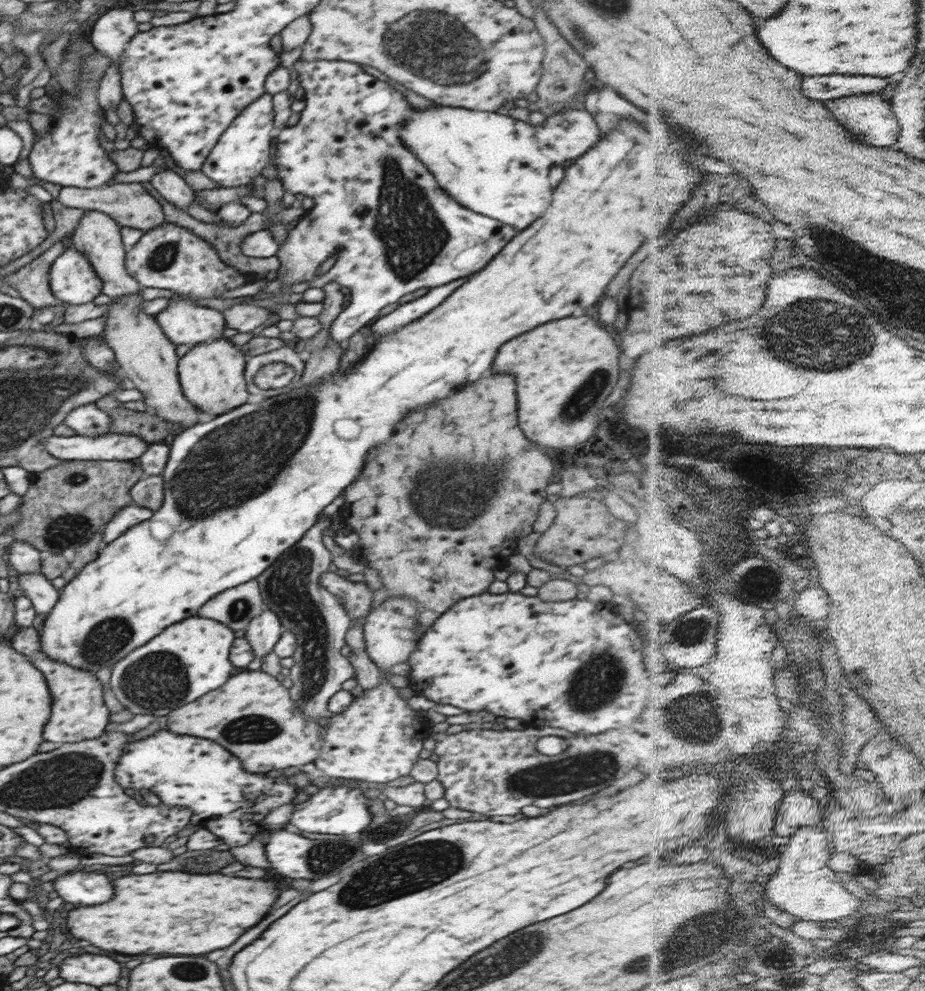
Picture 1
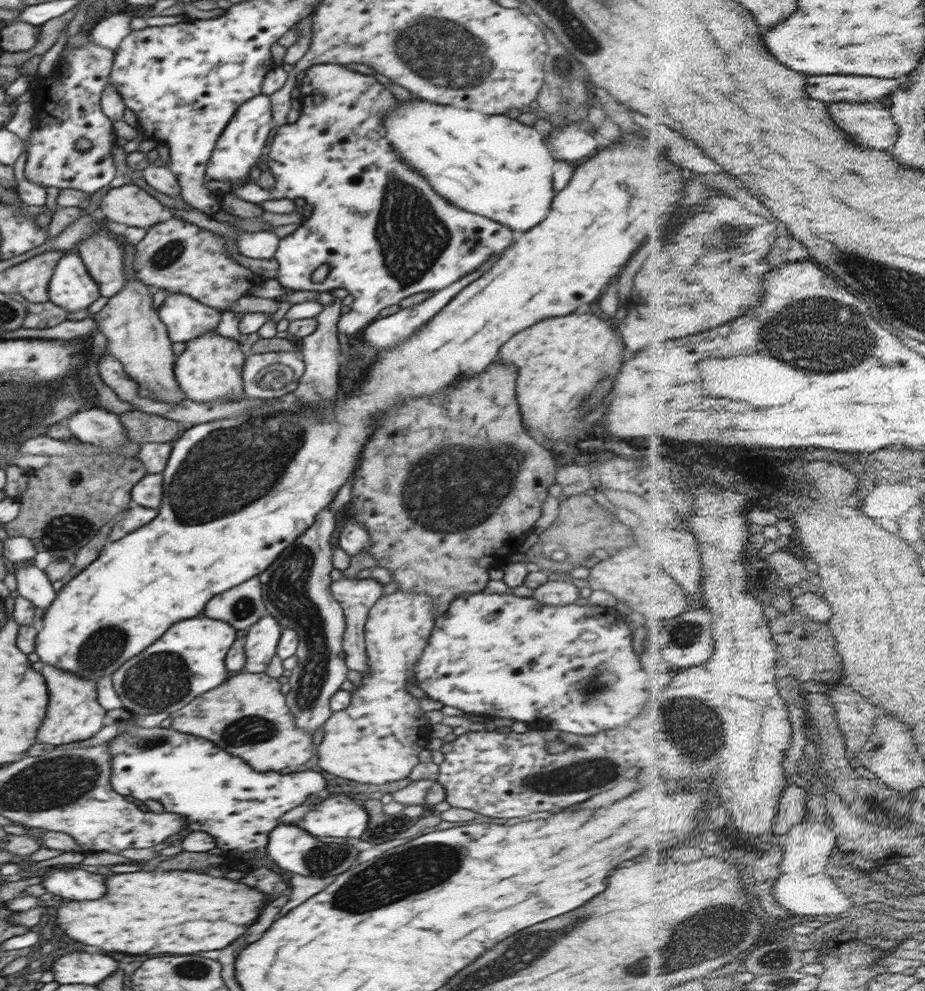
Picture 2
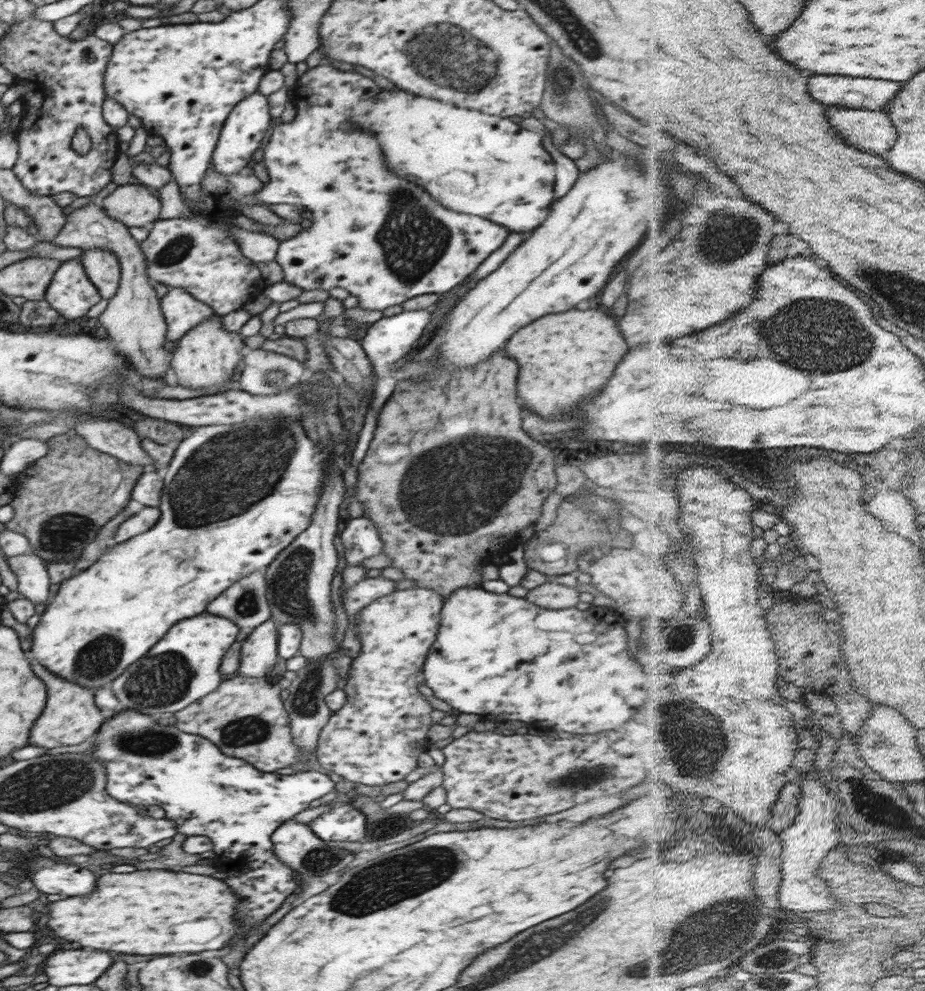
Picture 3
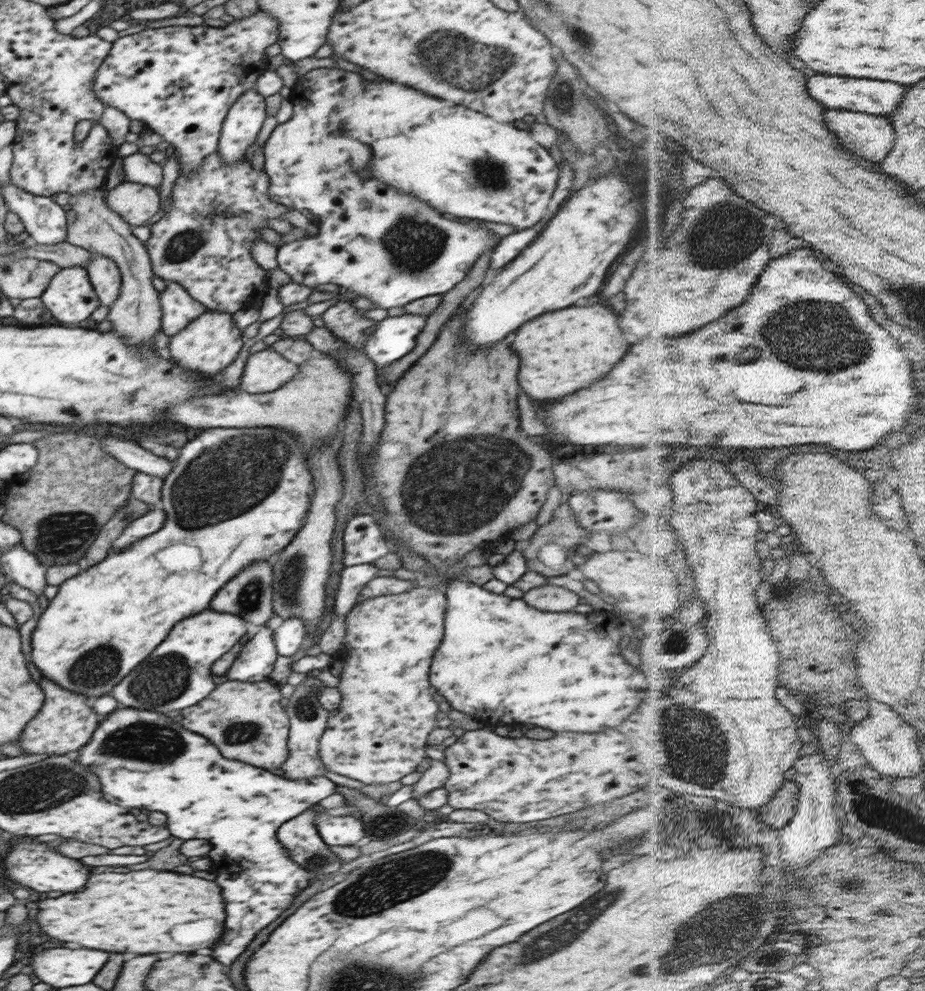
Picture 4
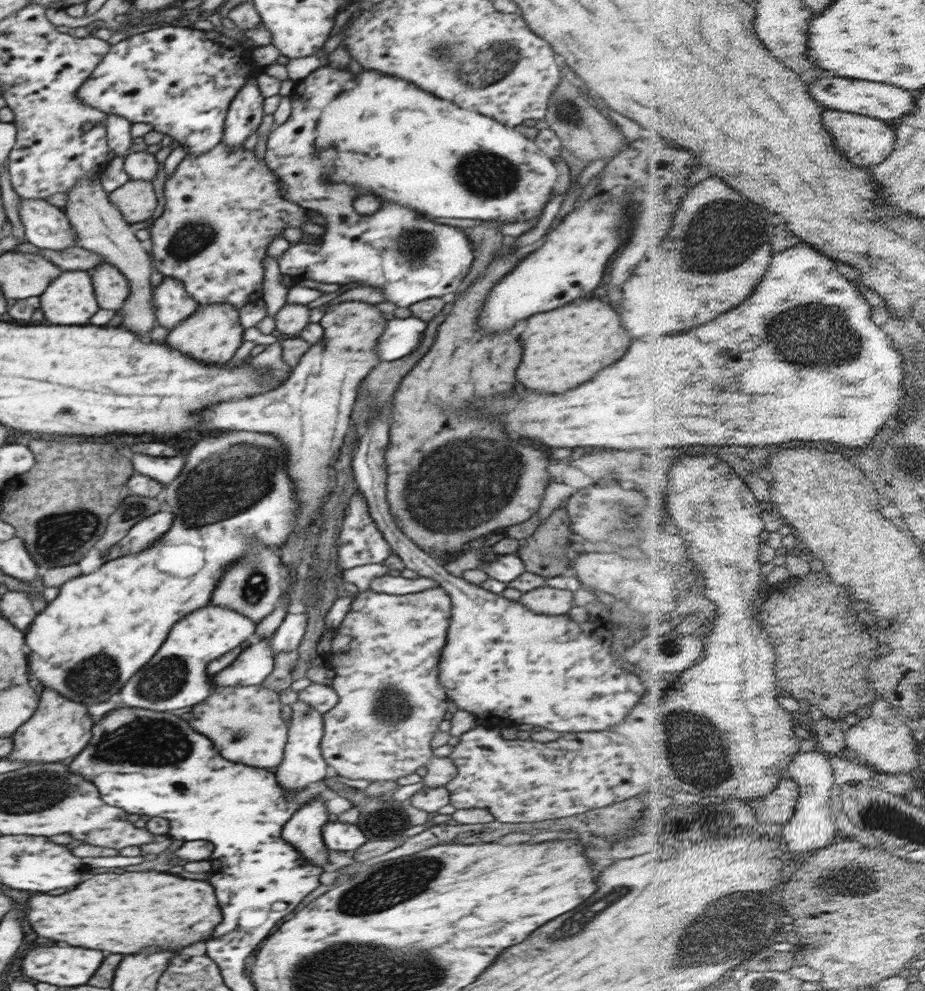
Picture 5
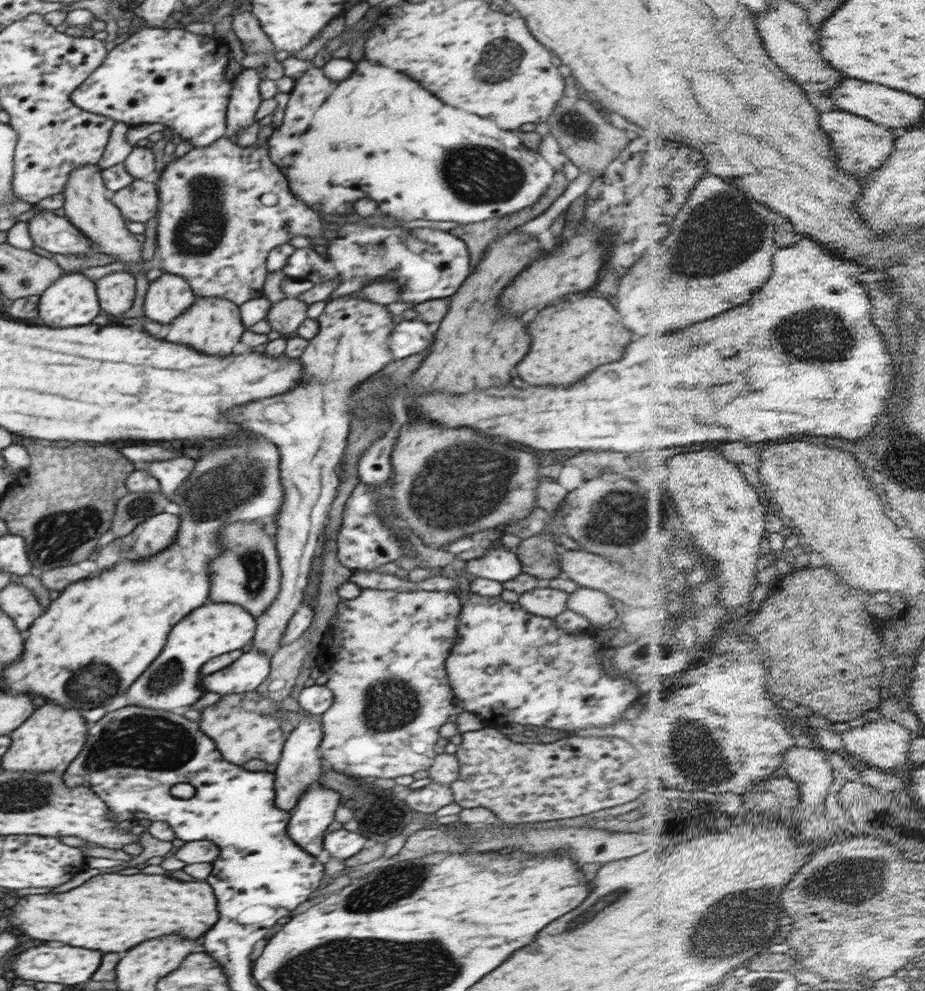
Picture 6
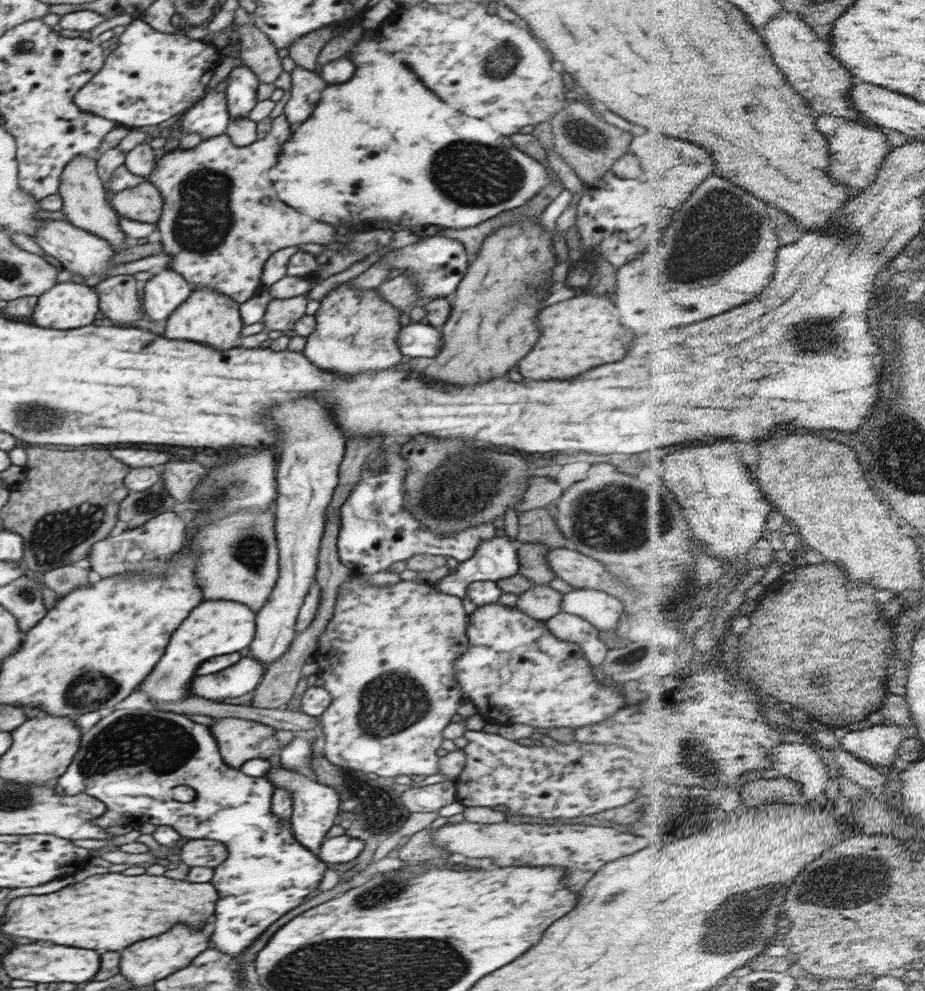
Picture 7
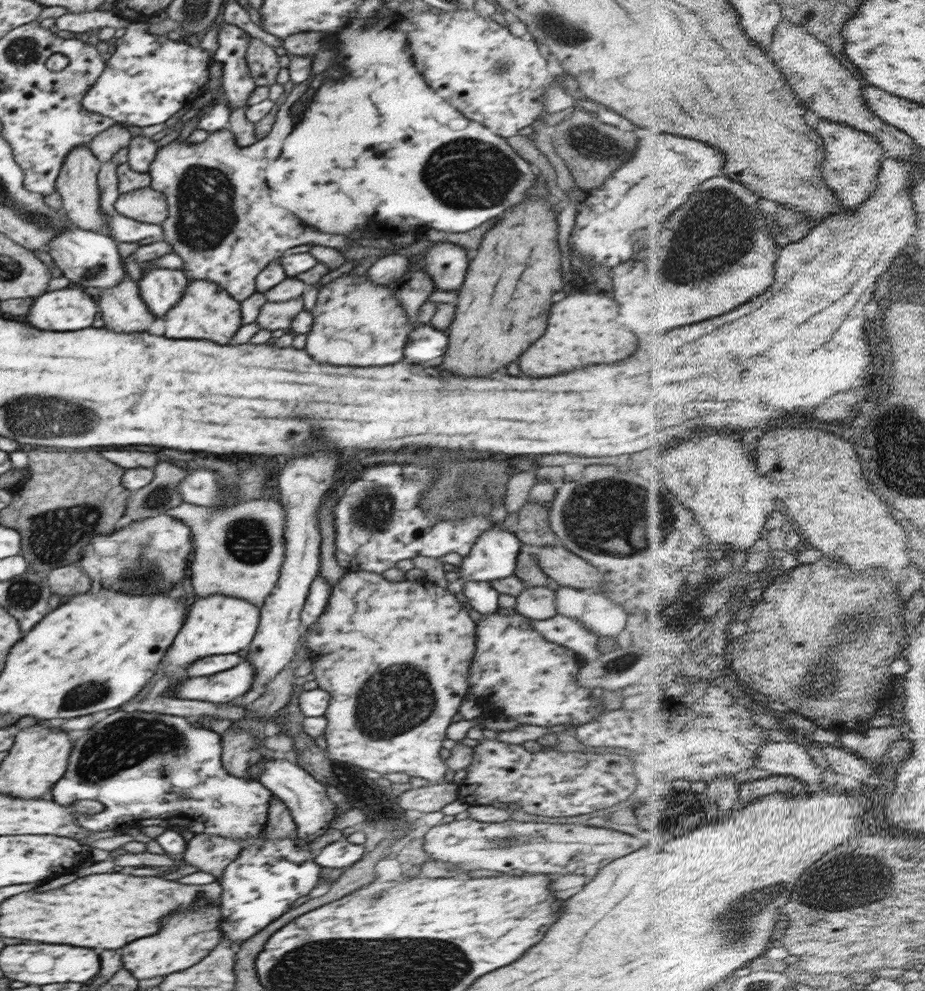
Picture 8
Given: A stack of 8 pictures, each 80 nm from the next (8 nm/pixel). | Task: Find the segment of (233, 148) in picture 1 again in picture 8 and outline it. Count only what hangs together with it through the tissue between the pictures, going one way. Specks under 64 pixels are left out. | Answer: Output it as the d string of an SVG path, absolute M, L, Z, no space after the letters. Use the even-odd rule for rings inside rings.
M224 23L218 31L217 36L218 50L216 50L213 60L223 65L223 75L221 76L222 86L228 97L228 106L231 108L248 107L247 100L257 83L251 77L251 72L246 60L246 49L250 44L251 36L242 30L239 26Z

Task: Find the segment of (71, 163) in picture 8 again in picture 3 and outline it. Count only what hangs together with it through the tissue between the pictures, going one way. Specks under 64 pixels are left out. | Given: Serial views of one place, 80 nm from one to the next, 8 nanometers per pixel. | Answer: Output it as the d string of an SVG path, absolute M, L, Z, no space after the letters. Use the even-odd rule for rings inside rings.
M94 199L79 201L74 205L74 211L66 217L67 221L62 230L53 238L54 246L76 247L90 250L91 248L105 248L113 252L119 260L121 279L117 293L108 301L104 312L93 325L102 325L107 330L111 345L126 358L128 364L142 376L162 379L164 372L170 368L164 342L167 339L167 324L161 311L160 299L156 297L156 290L150 284L147 275L147 262L140 243L128 232L123 222L112 218L102 207L102 203Z

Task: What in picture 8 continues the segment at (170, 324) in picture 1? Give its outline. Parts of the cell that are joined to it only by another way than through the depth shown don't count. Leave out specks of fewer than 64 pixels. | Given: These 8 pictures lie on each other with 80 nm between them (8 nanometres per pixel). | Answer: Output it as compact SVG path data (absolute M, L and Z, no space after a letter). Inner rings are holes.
M146 263L142 264L142 268L142 278L136 282L139 286L140 296L150 309L150 312L156 318L162 318L180 300L189 282L182 269L146 267Z

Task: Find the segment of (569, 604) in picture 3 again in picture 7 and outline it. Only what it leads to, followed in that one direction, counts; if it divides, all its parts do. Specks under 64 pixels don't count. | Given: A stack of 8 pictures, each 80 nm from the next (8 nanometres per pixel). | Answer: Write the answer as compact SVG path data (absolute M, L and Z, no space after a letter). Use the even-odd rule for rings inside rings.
M548 584L535 585L519 595L516 607L536 620L548 620L561 611L563 594Z

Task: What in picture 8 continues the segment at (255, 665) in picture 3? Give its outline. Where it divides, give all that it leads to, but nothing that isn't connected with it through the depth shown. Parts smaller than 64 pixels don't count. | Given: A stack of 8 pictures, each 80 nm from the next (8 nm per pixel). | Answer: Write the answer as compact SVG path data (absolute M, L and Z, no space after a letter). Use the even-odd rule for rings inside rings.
M246 660L238 666L200 678L188 678L174 686L172 698L182 700L202 700L212 704L228 703L238 696L244 695L254 683L256 671ZM196 682L196 684L194 684Z

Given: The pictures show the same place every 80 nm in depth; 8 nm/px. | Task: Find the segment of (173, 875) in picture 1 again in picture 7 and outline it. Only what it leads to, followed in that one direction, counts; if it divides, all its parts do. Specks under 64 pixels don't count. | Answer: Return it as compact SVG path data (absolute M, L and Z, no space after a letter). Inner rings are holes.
M96 874L52 894L30 894L10 900L4 912L2 932L18 938L48 940L64 946L100 950L102 954L108 950L114 952L126 948L144 938L158 936L178 922L200 928L214 914L216 900L218 892L210 882L190 884L184 880L148 874Z

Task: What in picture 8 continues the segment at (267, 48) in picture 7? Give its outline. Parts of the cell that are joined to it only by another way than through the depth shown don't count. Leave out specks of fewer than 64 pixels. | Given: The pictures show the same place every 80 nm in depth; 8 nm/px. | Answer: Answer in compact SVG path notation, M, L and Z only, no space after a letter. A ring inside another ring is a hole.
M251 37L245 58L251 77L257 86L269 86L276 83L276 76L278 76L278 71L281 68L279 57L267 43Z

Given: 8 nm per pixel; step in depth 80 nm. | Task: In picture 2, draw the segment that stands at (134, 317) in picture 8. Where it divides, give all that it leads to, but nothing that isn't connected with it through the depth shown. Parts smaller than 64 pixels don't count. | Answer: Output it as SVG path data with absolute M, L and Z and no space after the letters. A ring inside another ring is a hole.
M102 214L100 219L97 220L99 224L99 228L93 232L93 234L89 234L87 238L85 238L79 246L76 248L80 258L83 260L89 275L97 282L99 286L99 291L101 296L106 297L109 299L111 296L114 296L117 292L120 292L125 285L126 277L125 277L125 270L124 270L124 253L123 253L123 246L119 239L110 231L107 227L106 219L102 219Z

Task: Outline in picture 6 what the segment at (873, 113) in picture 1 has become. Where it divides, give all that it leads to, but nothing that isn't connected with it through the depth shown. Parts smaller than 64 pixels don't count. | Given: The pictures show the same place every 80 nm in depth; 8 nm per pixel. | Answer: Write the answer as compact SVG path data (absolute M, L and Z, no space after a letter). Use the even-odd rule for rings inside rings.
M840 108L836 112L826 112L822 116L822 126L824 126L824 130L828 130L828 134L832 134L834 146L840 154L840 166L844 168L844 172L858 174L862 180L866 180L873 172L882 168L897 147L897 138L894 136L892 128Z

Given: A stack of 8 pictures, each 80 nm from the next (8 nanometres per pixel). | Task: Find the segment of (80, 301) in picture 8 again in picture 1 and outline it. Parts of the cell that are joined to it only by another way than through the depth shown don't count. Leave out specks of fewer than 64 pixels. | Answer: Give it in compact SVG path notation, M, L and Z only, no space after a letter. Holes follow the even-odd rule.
M68 244L51 266L49 287L66 304L86 304L101 293L102 281L88 259Z

